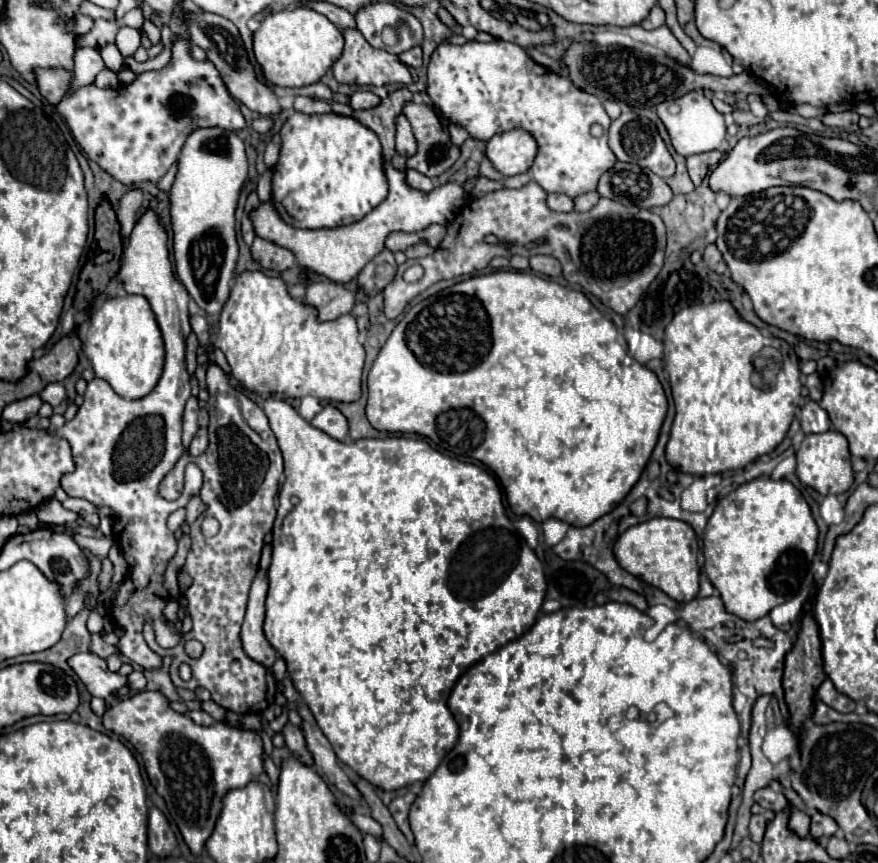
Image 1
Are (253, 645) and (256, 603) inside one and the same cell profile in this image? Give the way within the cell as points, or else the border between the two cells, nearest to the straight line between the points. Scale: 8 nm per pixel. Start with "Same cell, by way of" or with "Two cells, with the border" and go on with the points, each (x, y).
Same cell, by way of (255, 624)

